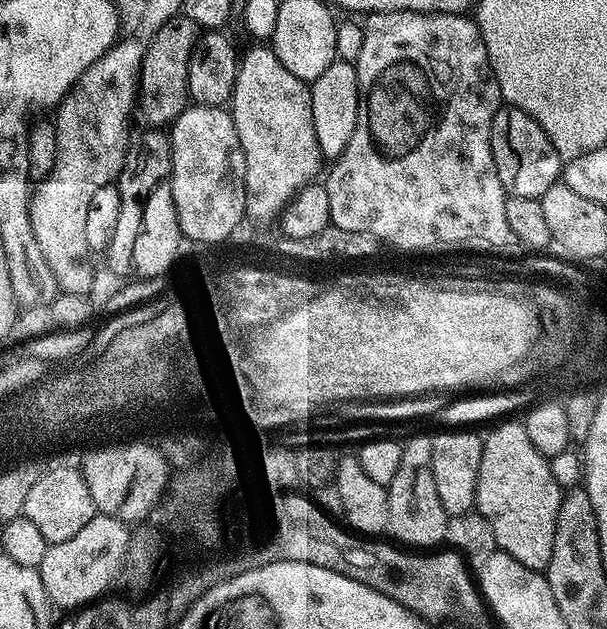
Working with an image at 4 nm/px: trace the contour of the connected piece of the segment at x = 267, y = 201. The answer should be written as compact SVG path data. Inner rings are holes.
M253 44L253 49L248 49L239 54L238 60L240 66L236 72L236 82L234 83L234 91L232 92L232 100L230 102L230 112L232 122L238 131L238 139L242 143L242 151L246 159L246 175L244 176L244 186L246 187L246 213L249 218L265 219L264 217L275 218L280 210L291 201L292 196L297 190L303 188L313 180L312 177L320 169L322 158L320 156L320 148L318 141L314 135L314 111L312 110L312 90L302 79L298 79L298 75L290 75L290 71L286 71L286 67L282 67L282 62L279 61L278 55L274 55L274 51L267 44Z

